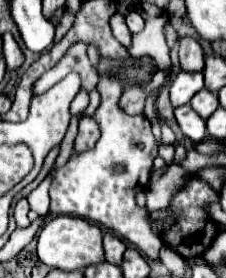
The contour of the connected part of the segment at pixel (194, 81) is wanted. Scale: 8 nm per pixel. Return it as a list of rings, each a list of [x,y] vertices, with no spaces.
[[[179,72],[171,82],[171,104],[173,108],[189,104],[189,100],[203,88],[201,72]]]

